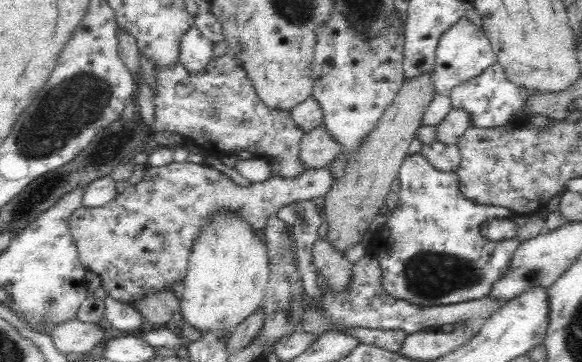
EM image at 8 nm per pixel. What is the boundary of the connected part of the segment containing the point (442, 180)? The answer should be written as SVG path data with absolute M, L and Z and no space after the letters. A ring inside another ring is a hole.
M420 151L403 159L398 174L401 183L398 204L388 220L383 222L385 227L381 229L381 233L389 233L387 237L383 237L386 254L377 257L382 271L382 284L387 293L395 299L402 299L421 308L488 297L495 280L505 273L520 244L508 240L487 240L483 238L479 227L495 217L510 218L511 211L503 207L488 207L469 201L459 189L456 172L433 169Z

